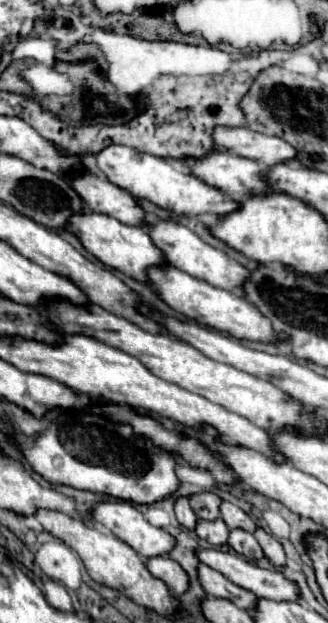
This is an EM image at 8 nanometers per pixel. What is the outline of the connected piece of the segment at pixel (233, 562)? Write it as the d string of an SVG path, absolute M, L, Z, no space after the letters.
M200 549L196 555L200 555L202 563L232 579L232 583L240 583L240 587L256 593L260 599L300 601L300 587L278 569L262 569L236 553L216 549Z

